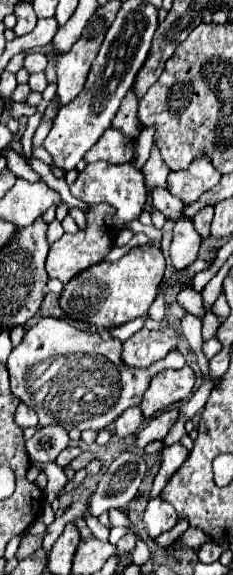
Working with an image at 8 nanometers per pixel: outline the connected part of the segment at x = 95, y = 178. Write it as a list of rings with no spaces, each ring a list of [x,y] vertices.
[[[106,161],[88,163],[86,169],[78,173],[78,179],[70,185],[70,191],[76,199],[84,203],[110,203],[116,209],[114,225],[120,228],[139,218],[147,199],[144,175],[132,163],[124,165],[108,165]]]

